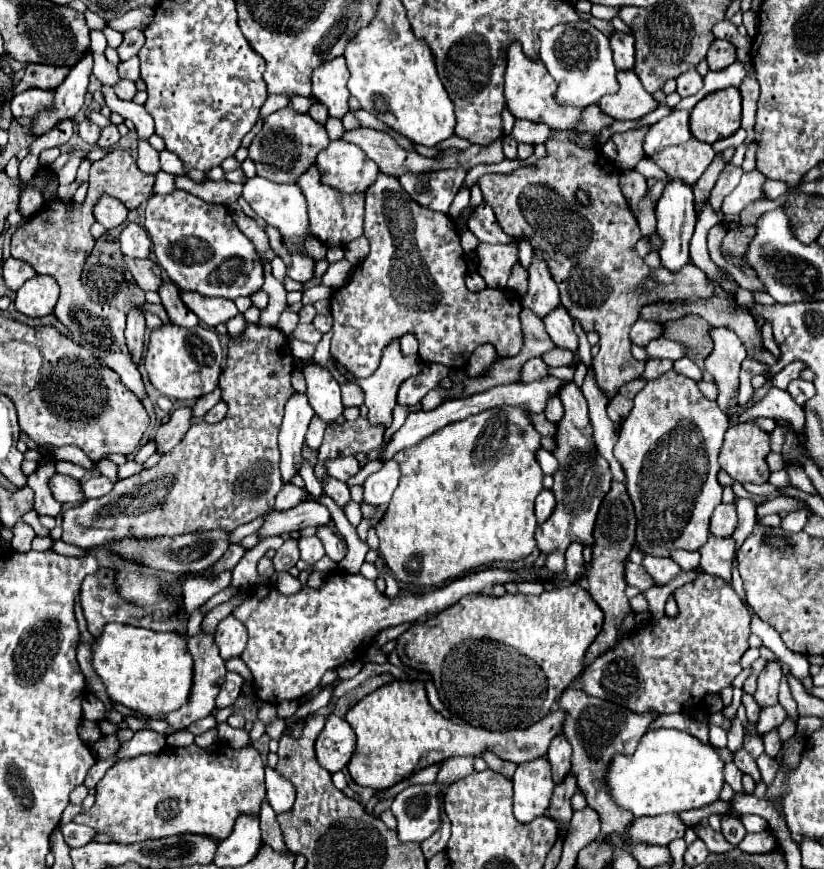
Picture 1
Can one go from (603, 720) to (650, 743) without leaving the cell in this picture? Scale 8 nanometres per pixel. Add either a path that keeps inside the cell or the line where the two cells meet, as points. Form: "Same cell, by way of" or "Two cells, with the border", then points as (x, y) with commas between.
Two cells, with the border (605, 782), (608, 765), (611, 765), (613, 758), (620, 753), (627, 756), (635, 753), (641, 738), (648, 731)

